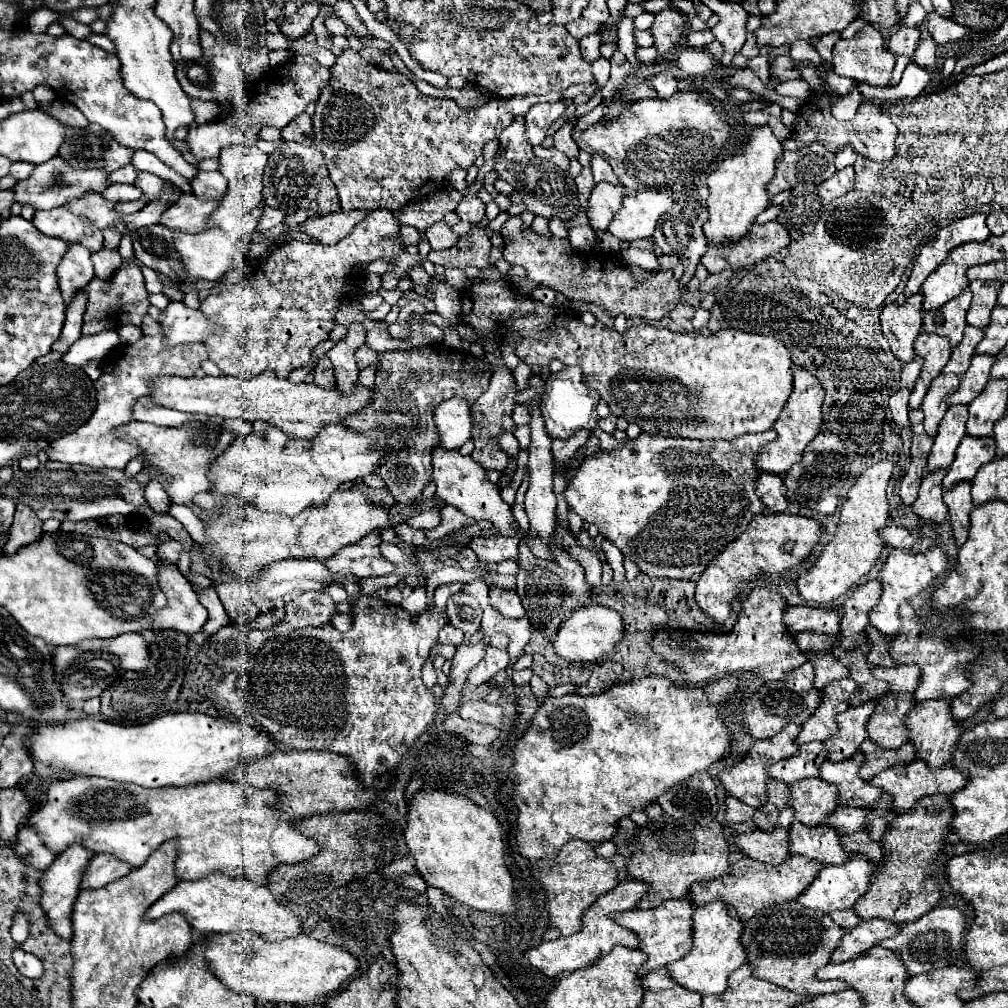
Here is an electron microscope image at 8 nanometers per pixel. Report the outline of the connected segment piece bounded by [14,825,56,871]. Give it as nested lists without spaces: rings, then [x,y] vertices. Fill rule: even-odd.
[[[26,825],[26,827],[22,827],[20,829],[20,835],[18,835],[18,839],[16,839],[16,853],[18,855],[22,855],[30,865],[34,865],[34,867],[38,867],[38,869],[48,869],[50,867],[50,863],[54,861],[54,857],[56,857],[56,853],[54,851],[50,851],[46,845],[44,845],[44,841],[42,841],[42,837],[38,835],[38,831],[34,829],[34,827],[30,827],[30,825]]]

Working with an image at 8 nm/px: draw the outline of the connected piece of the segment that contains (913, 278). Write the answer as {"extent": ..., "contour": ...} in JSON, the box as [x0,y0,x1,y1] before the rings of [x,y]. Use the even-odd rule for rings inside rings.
{"extent":[904,213,990,297],"contour":[[[974,213],[964,219],[952,221],[950,225],[942,227],[934,237],[930,237],[924,247],[920,249],[920,255],[912,267],[912,273],[908,277],[908,285],[904,287],[904,297],[918,293],[924,279],[942,265],[942,261],[948,257],[948,253],[970,241],[984,241],[990,237],[990,229],[986,225],[986,213]]]}

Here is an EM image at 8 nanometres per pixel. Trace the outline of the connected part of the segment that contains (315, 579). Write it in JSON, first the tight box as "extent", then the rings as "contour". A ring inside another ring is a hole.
{"extent":[258,557,360,599],"contour":[[[310,557],[310,559],[284,559],[284,561],[278,561],[278,563],[272,563],[264,575],[258,579],[260,585],[264,587],[266,591],[266,597],[268,599],[282,599],[286,593],[290,593],[292,589],[298,589],[298,591],[316,591],[316,593],[328,593],[328,589],[332,585],[338,585],[342,587],[348,595],[354,595],[354,591],[360,591],[360,579],[354,577],[354,575],[344,575],[344,573],[334,573],[326,567],[326,561],[324,559],[316,559],[316,557]]]}

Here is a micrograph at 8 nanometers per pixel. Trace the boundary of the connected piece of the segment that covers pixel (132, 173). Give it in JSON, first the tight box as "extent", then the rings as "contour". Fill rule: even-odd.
{"extent":[110,165,138,183],"contour":[[[128,165],[128,167],[122,167],[114,173],[110,173],[110,175],[112,175],[112,183],[134,183],[138,177],[138,171],[134,165]]]}

